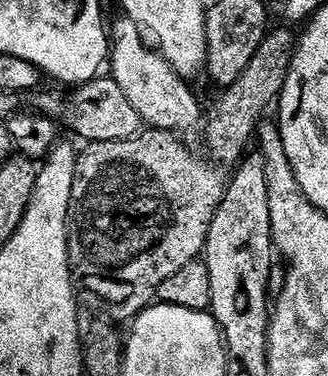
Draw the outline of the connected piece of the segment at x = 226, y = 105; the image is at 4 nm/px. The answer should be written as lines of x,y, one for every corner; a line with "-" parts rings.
273,28
268,36
262,39
258,51
254,51
254,59
246,66
246,71
238,75
233,85
227,86
224,93
216,101
212,110
207,110
206,125
208,121
208,145
212,153
224,165
235,166
245,156
244,148
248,140
257,136
262,124
264,112
277,104
281,91
288,78
292,66
292,59
296,55
298,44
297,34
288,29

